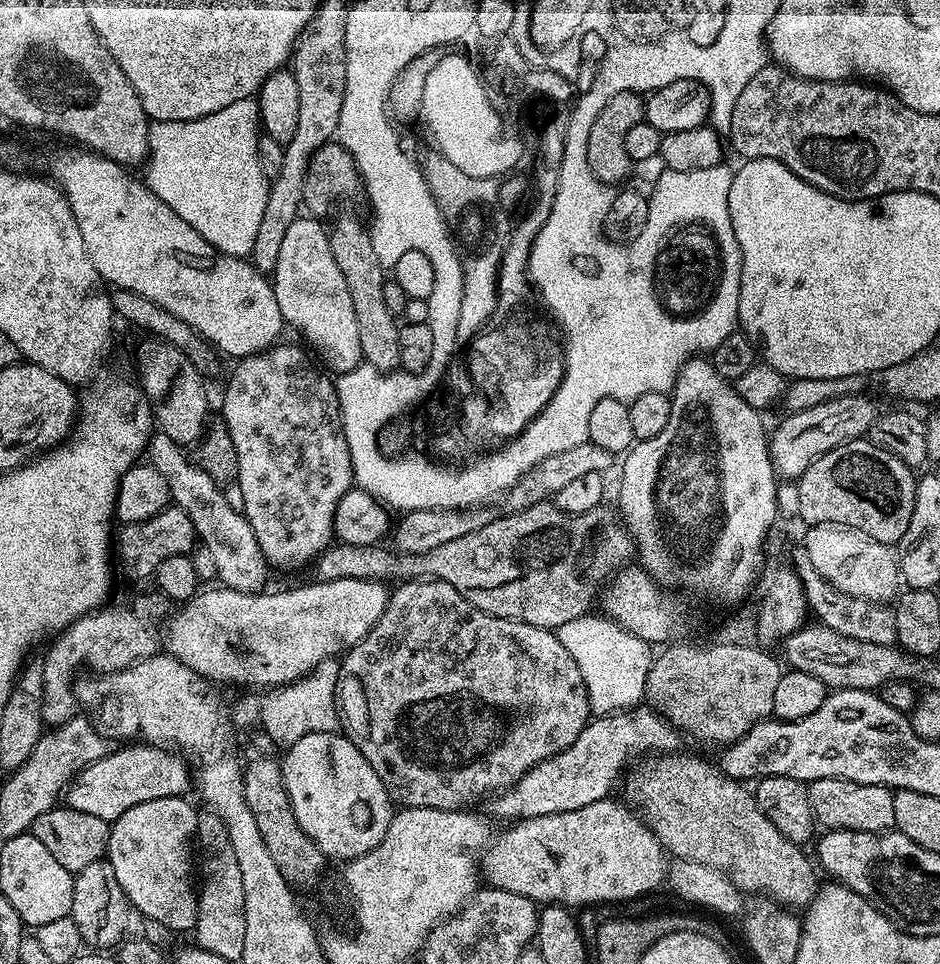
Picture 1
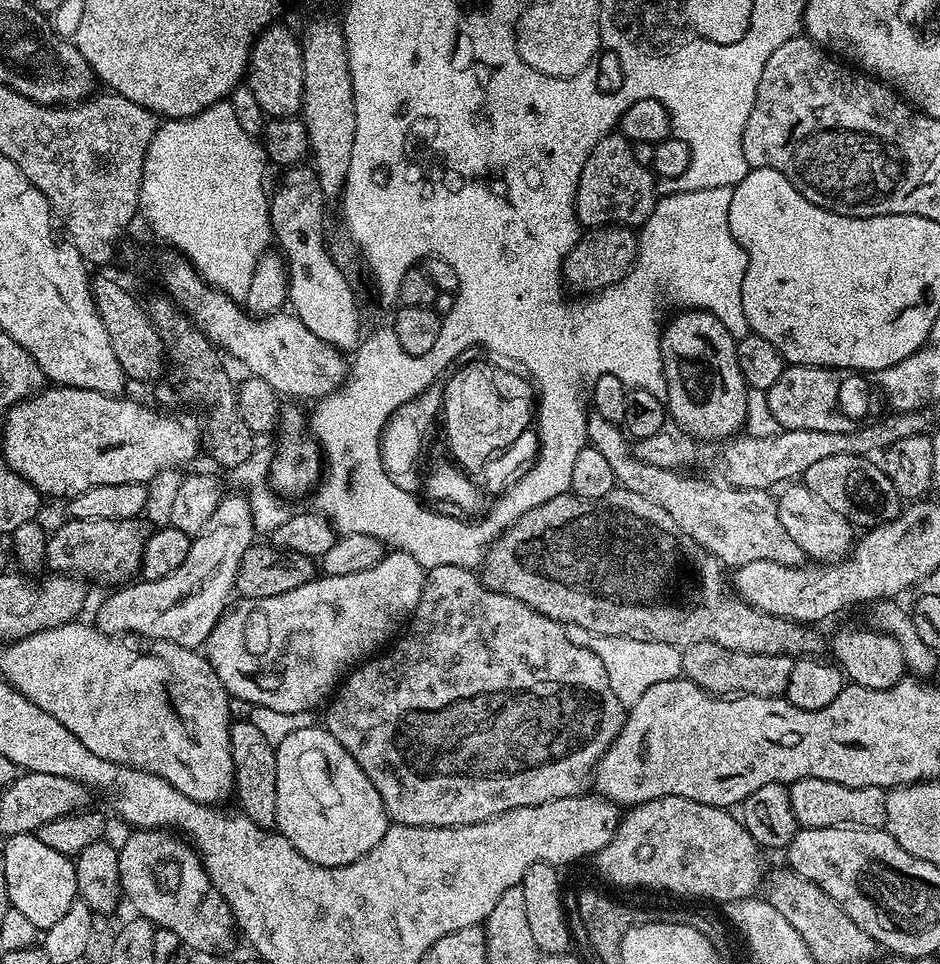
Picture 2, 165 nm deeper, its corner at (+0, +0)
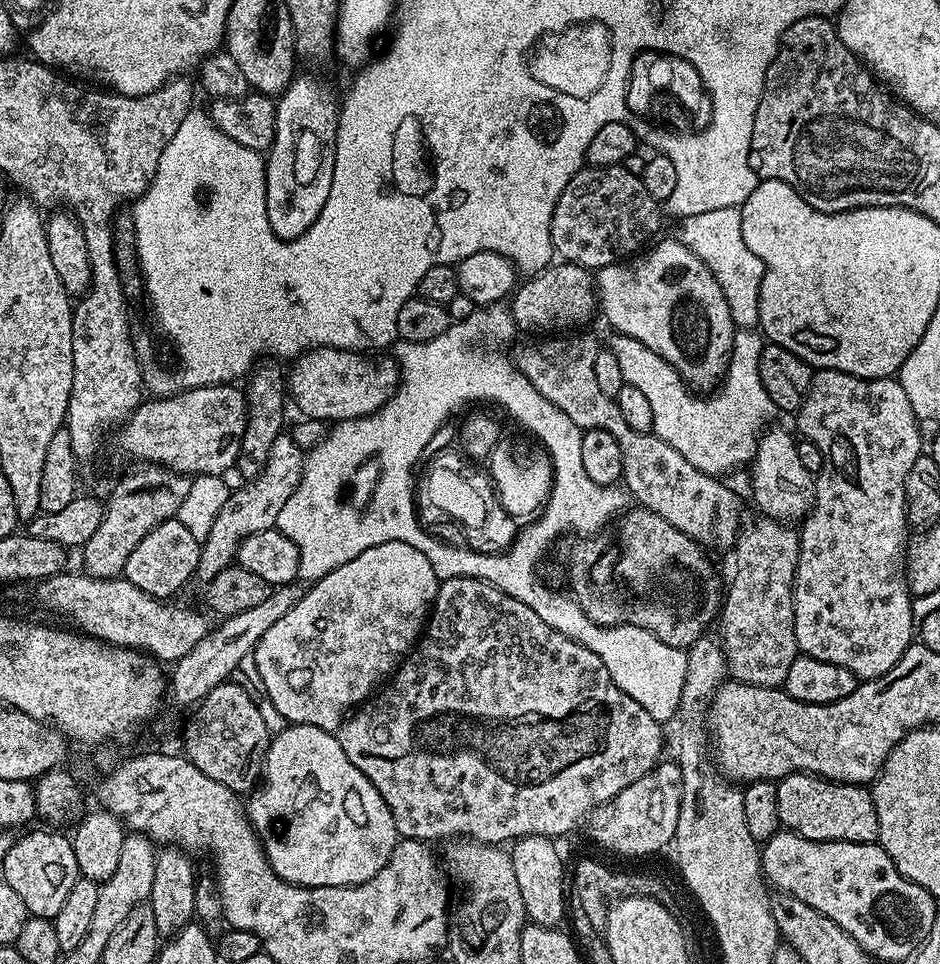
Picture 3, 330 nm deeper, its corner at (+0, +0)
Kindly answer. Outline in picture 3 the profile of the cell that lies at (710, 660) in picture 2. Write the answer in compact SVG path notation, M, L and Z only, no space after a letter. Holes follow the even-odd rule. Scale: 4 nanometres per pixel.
M763 514L757 517L757 520L749 522L748 528L741 527L736 538L736 569L722 596L718 639L724 650L724 660L728 663L728 676L733 681L763 688L780 688L786 682L786 674L790 674L790 665L798 654L794 638L792 583L798 566L800 533L791 523L783 520L772 520Z

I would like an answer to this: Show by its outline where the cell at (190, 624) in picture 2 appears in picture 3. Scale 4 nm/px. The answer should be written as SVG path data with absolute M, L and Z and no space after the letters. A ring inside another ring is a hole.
M282 434L274 438L274 446L270 446L270 458L254 480L247 481L243 486L229 495L228 501L218 510L210 532L200 546L200 566L198 576L201 581L207 582L214 578L221 570L229 567L236 559L236 551L241 542L250 534L258 534L258 530L275 528L278 510L286 504L286 498L294 494L300 485L302 470L304 469L305 453L296 445L291 435Z

